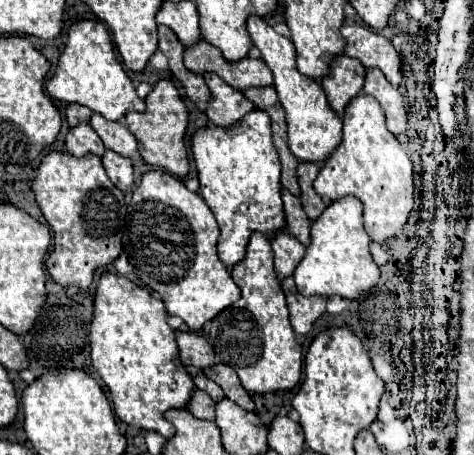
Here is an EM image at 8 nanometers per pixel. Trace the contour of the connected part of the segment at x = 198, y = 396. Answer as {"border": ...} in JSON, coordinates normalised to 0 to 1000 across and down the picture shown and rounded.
{"border":[[[422,855],[409,859],[409,873],[397,890],[397,903],[414,916],[414,921],[435,921],[435,925],[451,925],[451,881],[443,881],[443,873],[435,873],[435,864],[426,864]]]}

